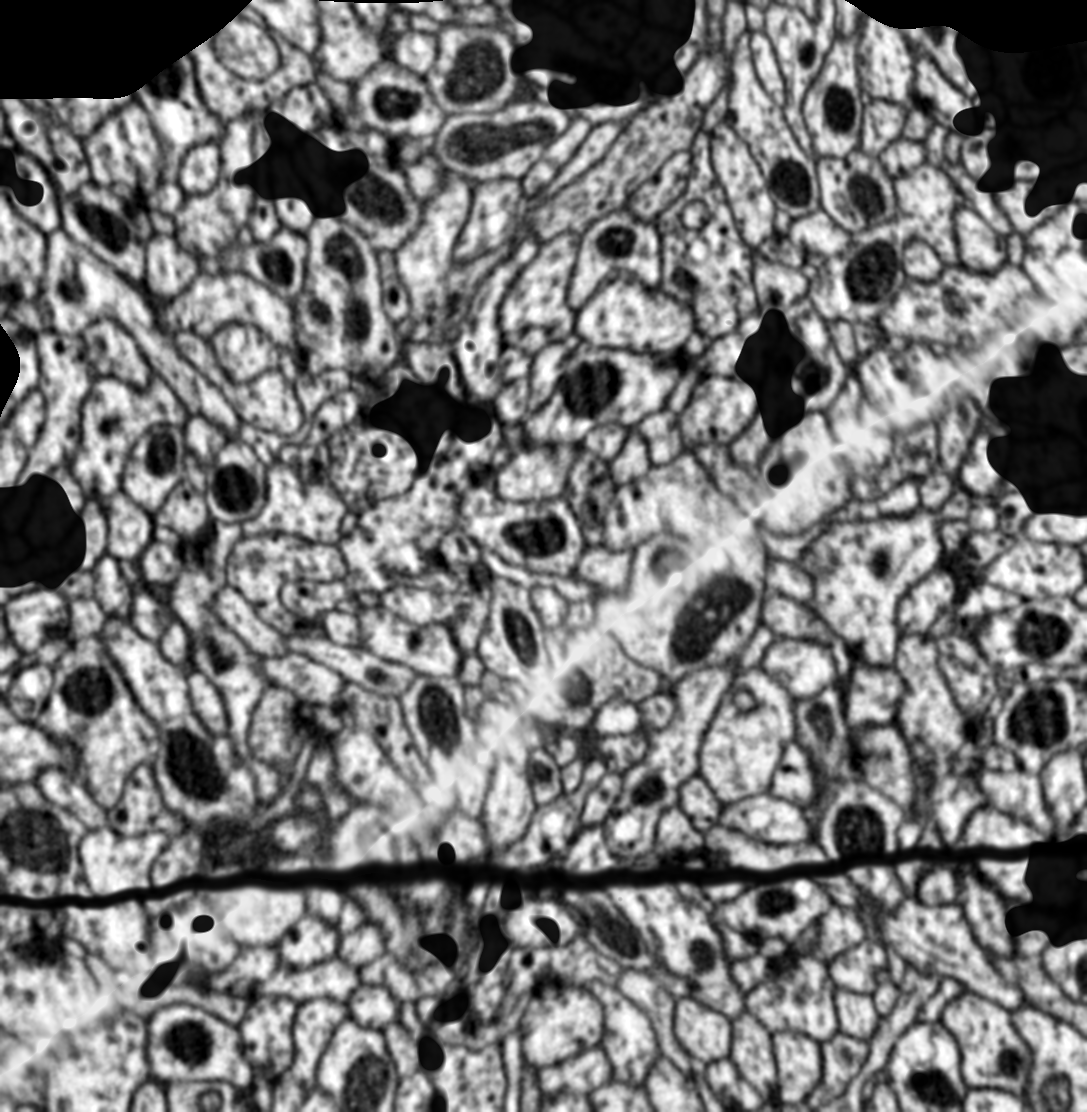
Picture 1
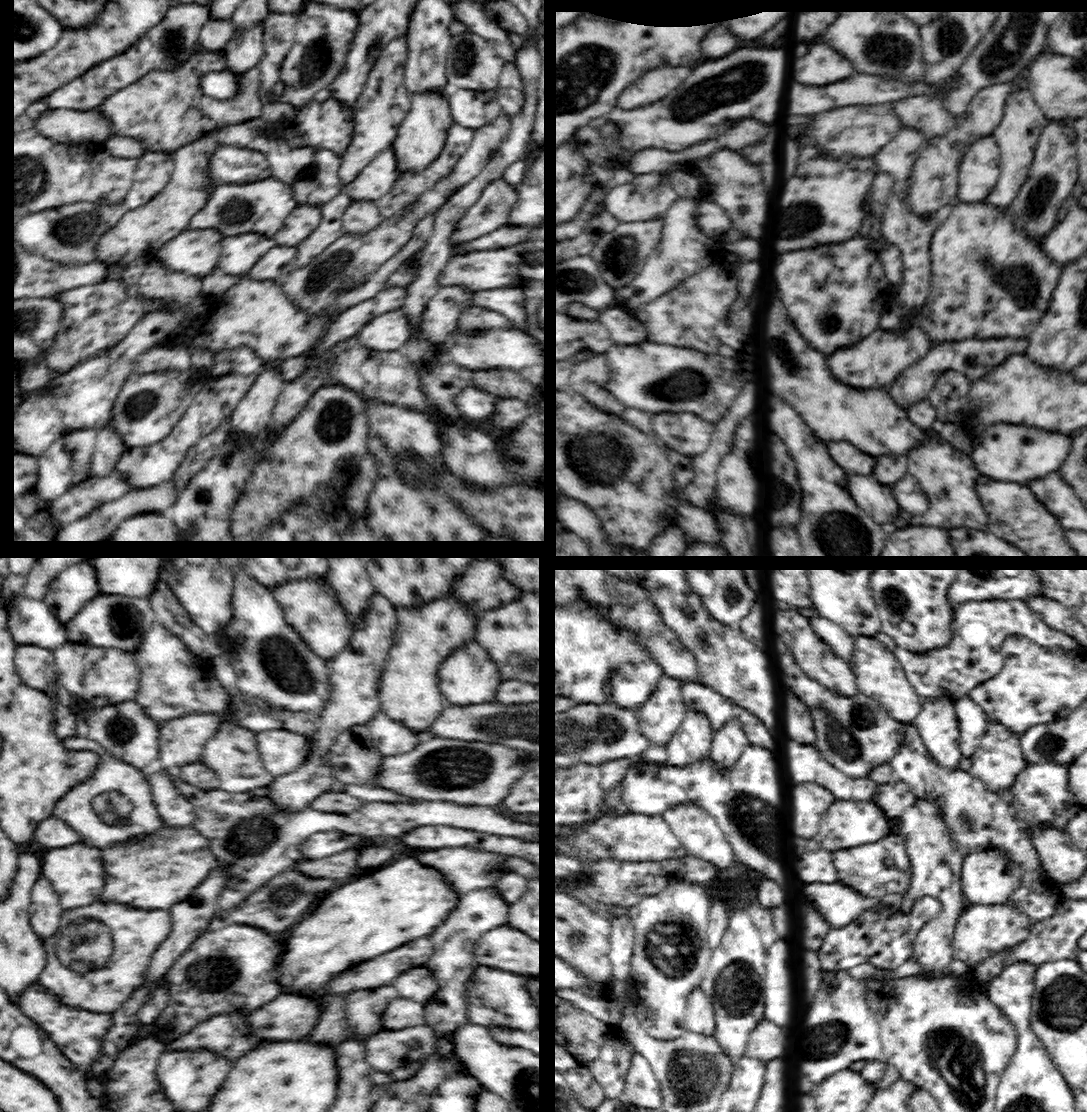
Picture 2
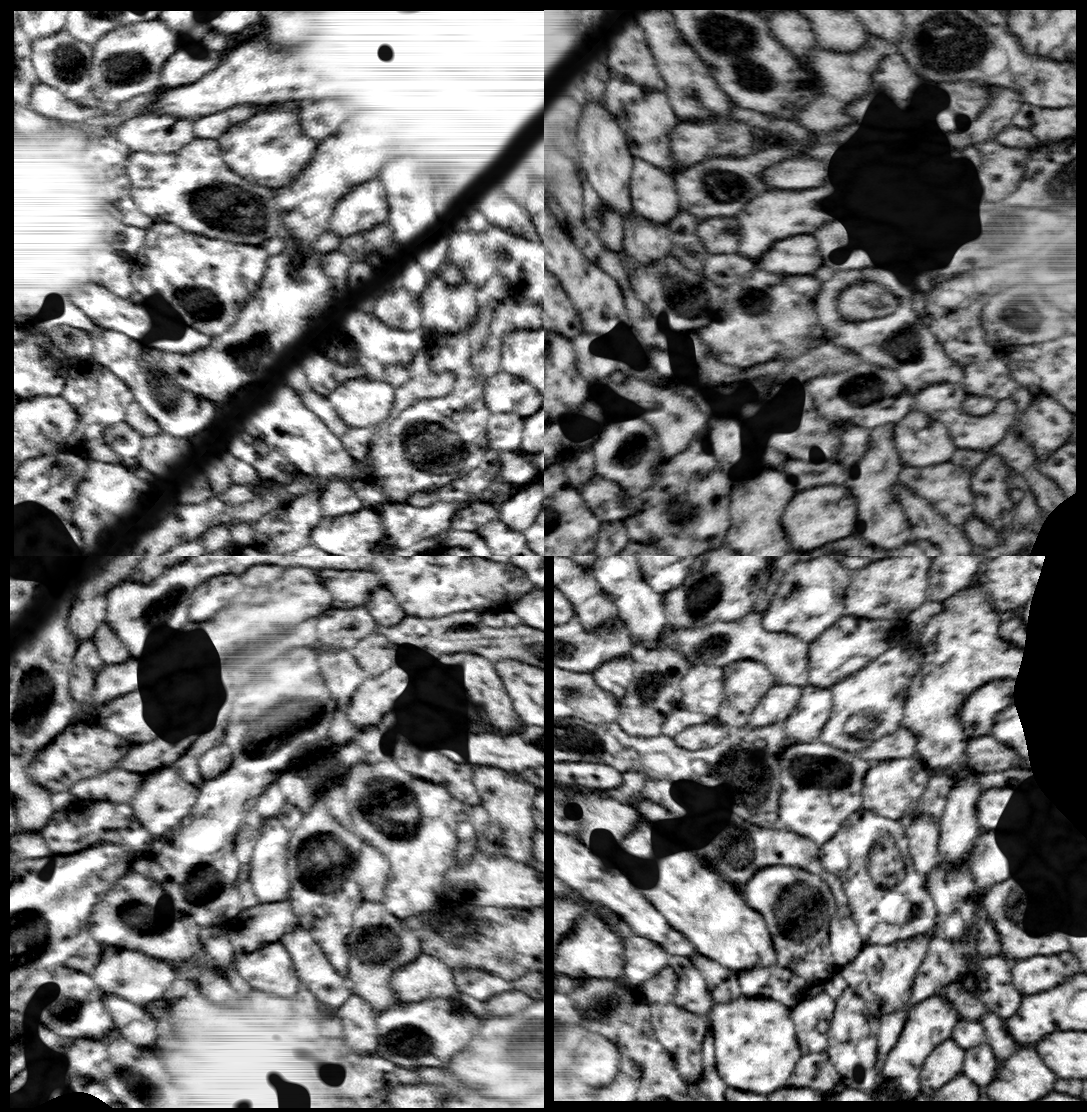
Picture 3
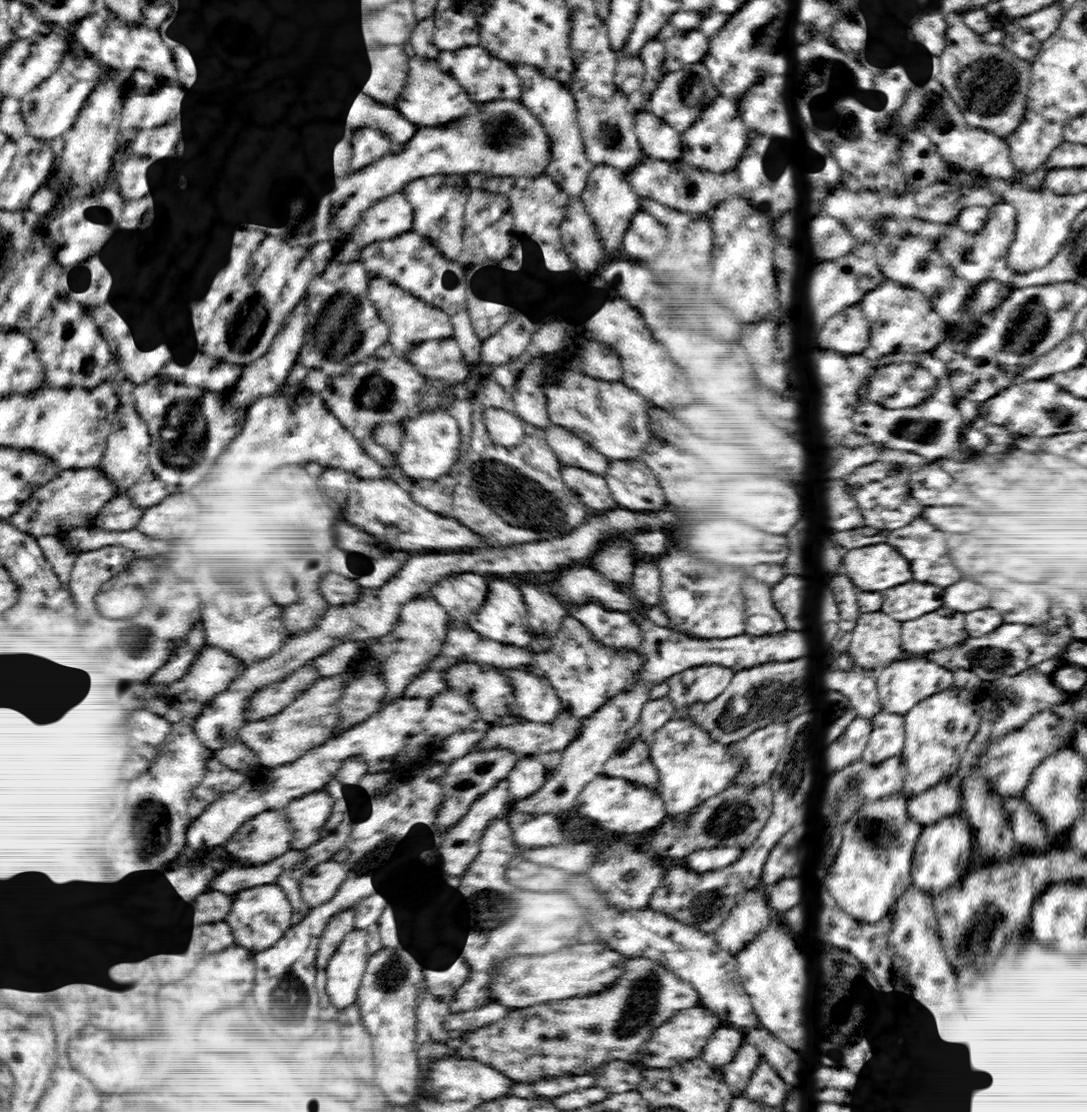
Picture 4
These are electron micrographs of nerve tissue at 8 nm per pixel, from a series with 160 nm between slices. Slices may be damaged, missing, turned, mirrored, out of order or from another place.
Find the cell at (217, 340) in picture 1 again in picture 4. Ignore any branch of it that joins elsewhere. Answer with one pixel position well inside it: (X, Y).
(136, 179)

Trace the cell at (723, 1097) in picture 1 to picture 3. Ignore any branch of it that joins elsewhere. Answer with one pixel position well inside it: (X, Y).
(875, 474)

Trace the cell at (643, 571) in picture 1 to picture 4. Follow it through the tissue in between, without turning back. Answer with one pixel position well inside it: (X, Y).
(505, 623)

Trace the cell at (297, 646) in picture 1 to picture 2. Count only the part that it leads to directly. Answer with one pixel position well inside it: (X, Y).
(620, 252)

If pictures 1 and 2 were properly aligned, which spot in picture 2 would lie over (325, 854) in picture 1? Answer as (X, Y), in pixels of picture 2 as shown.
(499, 150)

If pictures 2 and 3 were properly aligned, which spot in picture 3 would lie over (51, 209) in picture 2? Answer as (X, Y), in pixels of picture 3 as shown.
(1049, 198)

